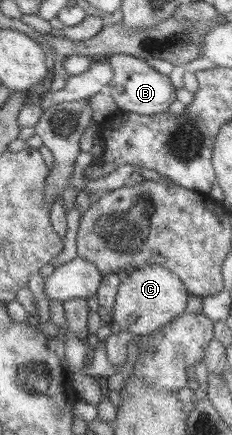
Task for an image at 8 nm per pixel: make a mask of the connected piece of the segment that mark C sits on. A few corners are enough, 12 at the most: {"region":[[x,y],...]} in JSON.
{"region":[[146,264],[119,282],[111,322],[144,336],[179,316],[188,296]]}

